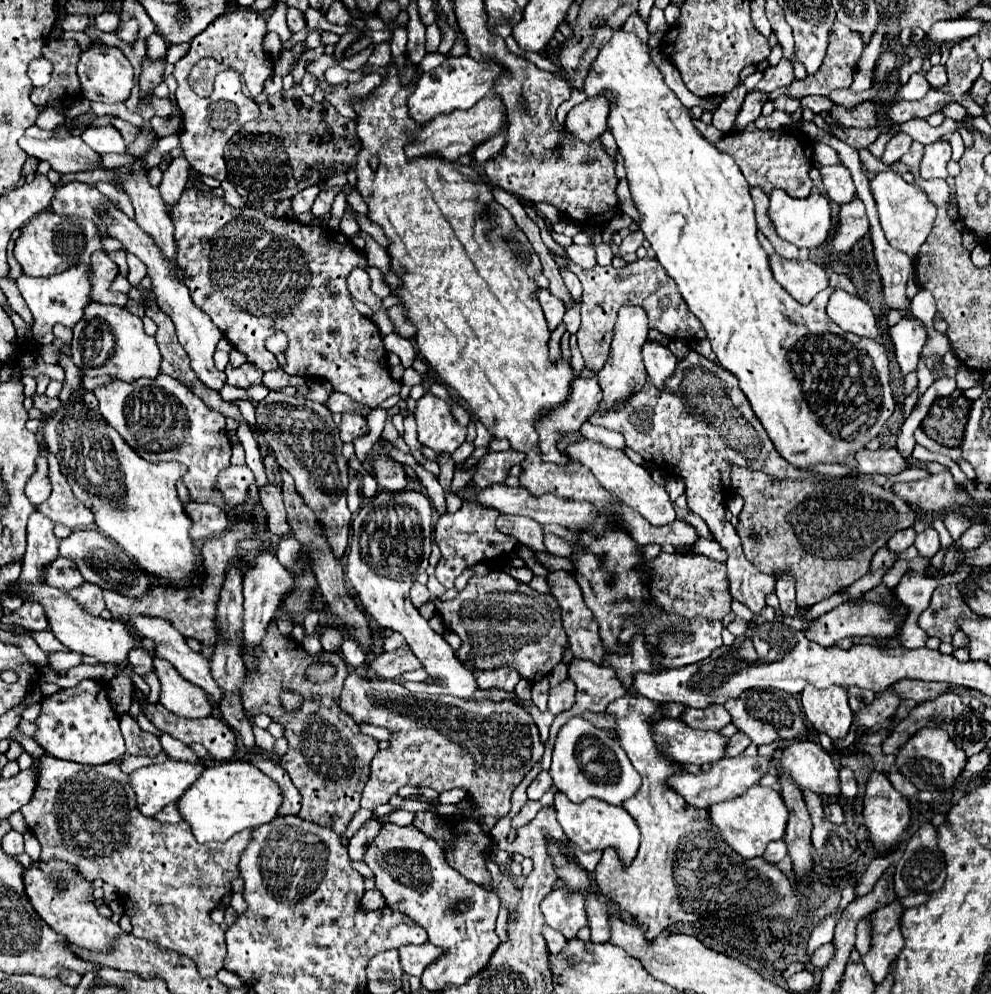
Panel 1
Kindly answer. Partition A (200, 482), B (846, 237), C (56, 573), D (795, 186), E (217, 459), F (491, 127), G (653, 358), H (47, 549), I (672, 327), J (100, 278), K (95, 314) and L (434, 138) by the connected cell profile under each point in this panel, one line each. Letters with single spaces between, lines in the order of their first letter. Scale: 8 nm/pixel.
A E
B
C
D
F L
G
H
I
J
K

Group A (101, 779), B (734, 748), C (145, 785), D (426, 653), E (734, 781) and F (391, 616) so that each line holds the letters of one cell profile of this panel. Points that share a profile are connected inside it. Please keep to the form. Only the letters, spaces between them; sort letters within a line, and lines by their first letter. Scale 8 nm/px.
A
B
C
D F
E

